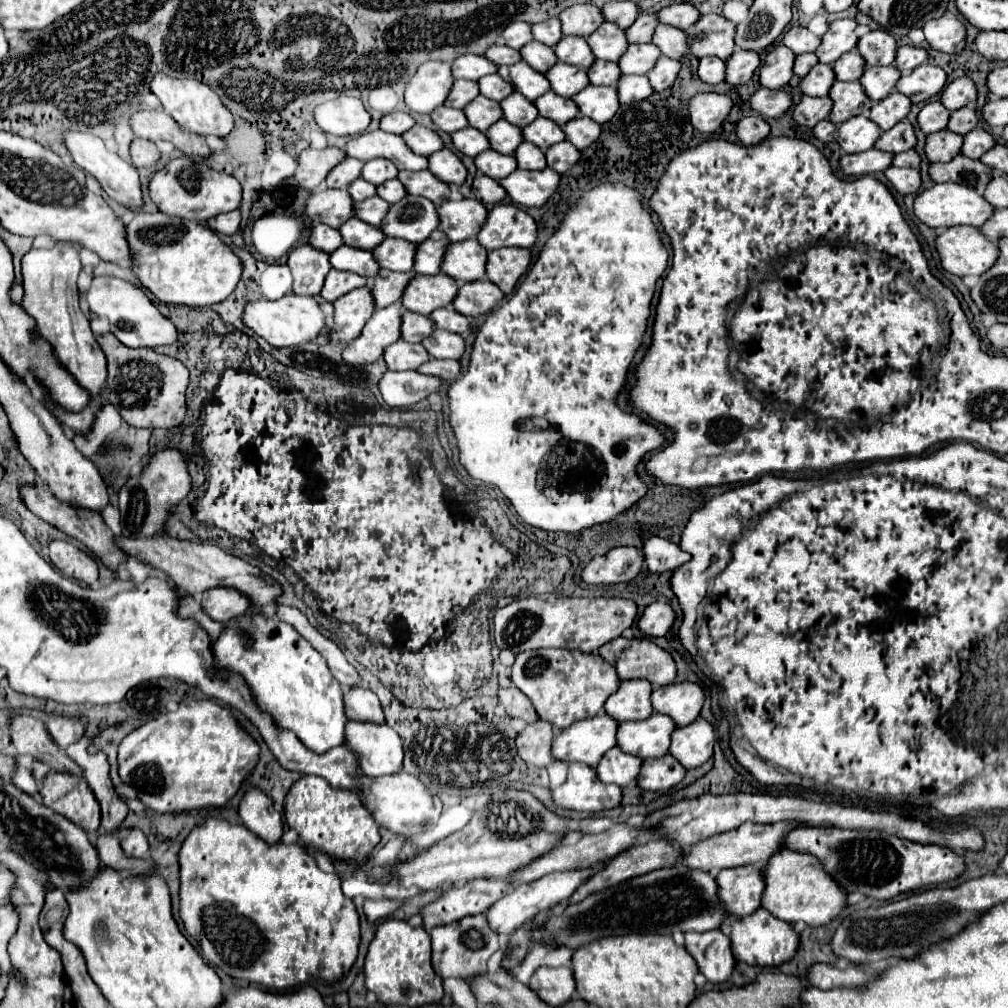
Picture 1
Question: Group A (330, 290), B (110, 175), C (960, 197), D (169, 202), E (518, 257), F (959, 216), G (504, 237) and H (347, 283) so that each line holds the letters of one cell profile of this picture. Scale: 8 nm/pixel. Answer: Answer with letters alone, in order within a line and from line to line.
A H
B
C F
D
E
G

